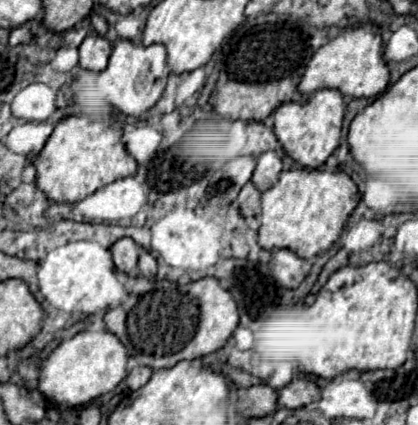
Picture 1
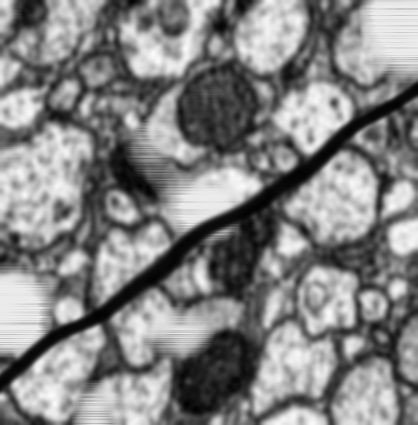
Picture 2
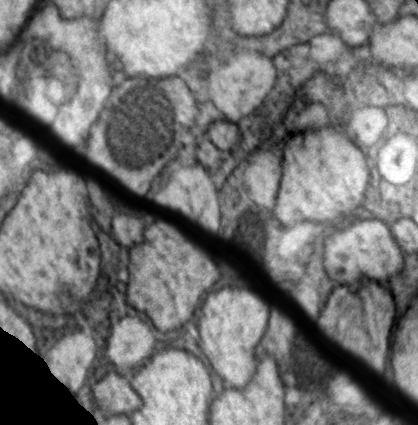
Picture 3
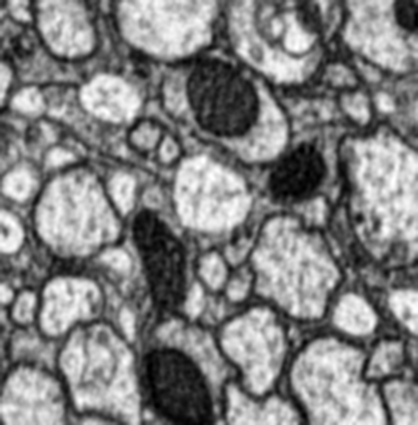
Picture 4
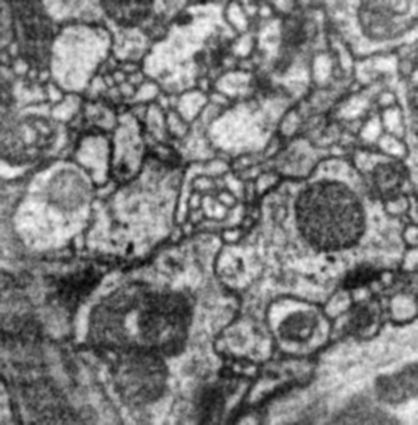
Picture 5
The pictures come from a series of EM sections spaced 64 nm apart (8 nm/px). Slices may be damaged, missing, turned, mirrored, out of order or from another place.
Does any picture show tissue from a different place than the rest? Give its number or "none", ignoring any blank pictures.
5

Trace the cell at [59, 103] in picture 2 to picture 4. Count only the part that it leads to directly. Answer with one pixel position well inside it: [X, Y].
[354, 104]

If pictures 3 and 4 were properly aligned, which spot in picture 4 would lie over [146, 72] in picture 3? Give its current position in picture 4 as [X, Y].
[195, 48]

